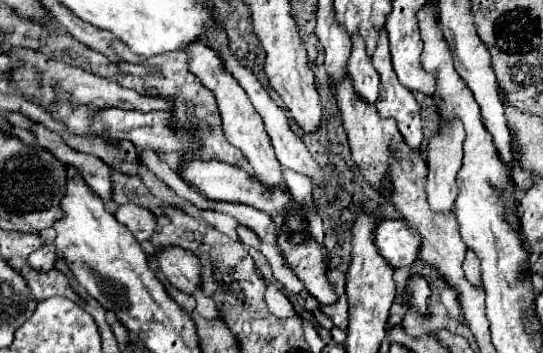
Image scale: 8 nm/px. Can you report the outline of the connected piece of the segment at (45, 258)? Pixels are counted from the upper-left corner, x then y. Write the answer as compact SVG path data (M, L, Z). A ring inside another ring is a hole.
M44 245L44 247L36 249L28 261L38 271L50 271L50 269L54 269L54 265L58 261L58 251L52 245Z

